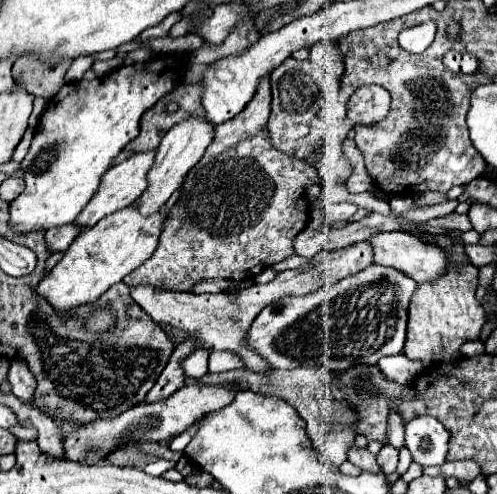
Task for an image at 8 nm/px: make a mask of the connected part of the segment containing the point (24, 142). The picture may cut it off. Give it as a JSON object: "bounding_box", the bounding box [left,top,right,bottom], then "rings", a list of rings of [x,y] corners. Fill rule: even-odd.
{"bounding_box":[11,129,33,163],"rings":[[[29,129],[29,131],[23,135],[23,139],[21,139],[19,147],[15,149],[11,161],[17,161],[17,163],[19,163],[19,161],[25,157],[25,153],[27,153],[27,149],[29,149],[29,143],[31,143],[31,137],[33,137],[33,129]]]}

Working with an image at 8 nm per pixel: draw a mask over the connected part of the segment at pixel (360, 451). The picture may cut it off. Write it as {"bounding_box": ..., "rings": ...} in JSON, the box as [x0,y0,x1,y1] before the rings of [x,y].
{"bounding_box":[347,445,379,471],"rings":[[[351,445],[349,447],[349,451],[347,451],[347,459],[351,461],[351,463],[355,463],[357,467],[361,467],[363,471],[379,471],[379,465],[377,465],[377,461],[375,461],[375,455],[369,451],[369,449],[365,449],[365,447],[355,447],[355,445]]]}

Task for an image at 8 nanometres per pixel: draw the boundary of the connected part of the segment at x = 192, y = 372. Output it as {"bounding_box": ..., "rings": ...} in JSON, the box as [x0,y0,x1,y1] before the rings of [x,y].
{"bounding_box":[183,349,209,379],"rings":[[[197,349],[197,351],[193,351],[183,361],[185,375],[191,377],[191,379],[201,379],[201,375],[207,373],[207,357],[209,357],[209,349]]]}

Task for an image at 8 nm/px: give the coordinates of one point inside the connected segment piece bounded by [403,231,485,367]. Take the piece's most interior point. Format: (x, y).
(443, 315)

